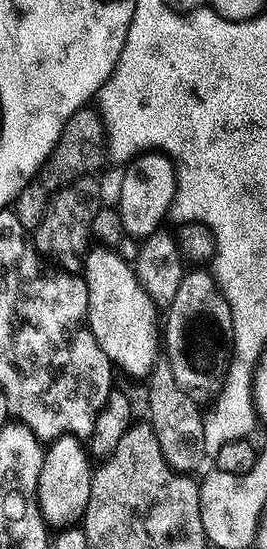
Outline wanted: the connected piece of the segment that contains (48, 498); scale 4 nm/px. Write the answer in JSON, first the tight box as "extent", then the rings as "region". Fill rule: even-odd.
{"extent":[36,434,92,527],"region":[[[66,434],[46,447],[36,497],[39,498],[39,512],[48,527],[74,527],[82,519],[91,495],[92,473],[88,447],[80,439]]]}

